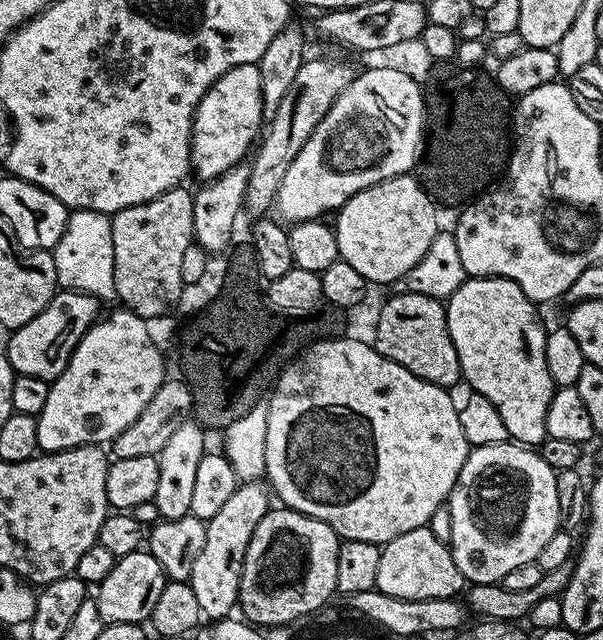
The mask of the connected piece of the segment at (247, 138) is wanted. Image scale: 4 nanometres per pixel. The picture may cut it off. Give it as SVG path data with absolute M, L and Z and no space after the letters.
M247 63L227 71L202 97L192 119L194 175L197 175L200 181L207 181L218 178L232 167L241 166L257 146L265 123L259 66Z

